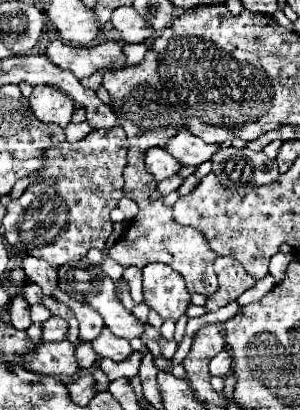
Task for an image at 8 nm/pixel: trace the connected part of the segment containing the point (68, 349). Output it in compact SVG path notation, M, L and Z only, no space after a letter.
M44 343L38 347L38 355L24 355L26 369L38 375L66 375L80 373L74 343Z

